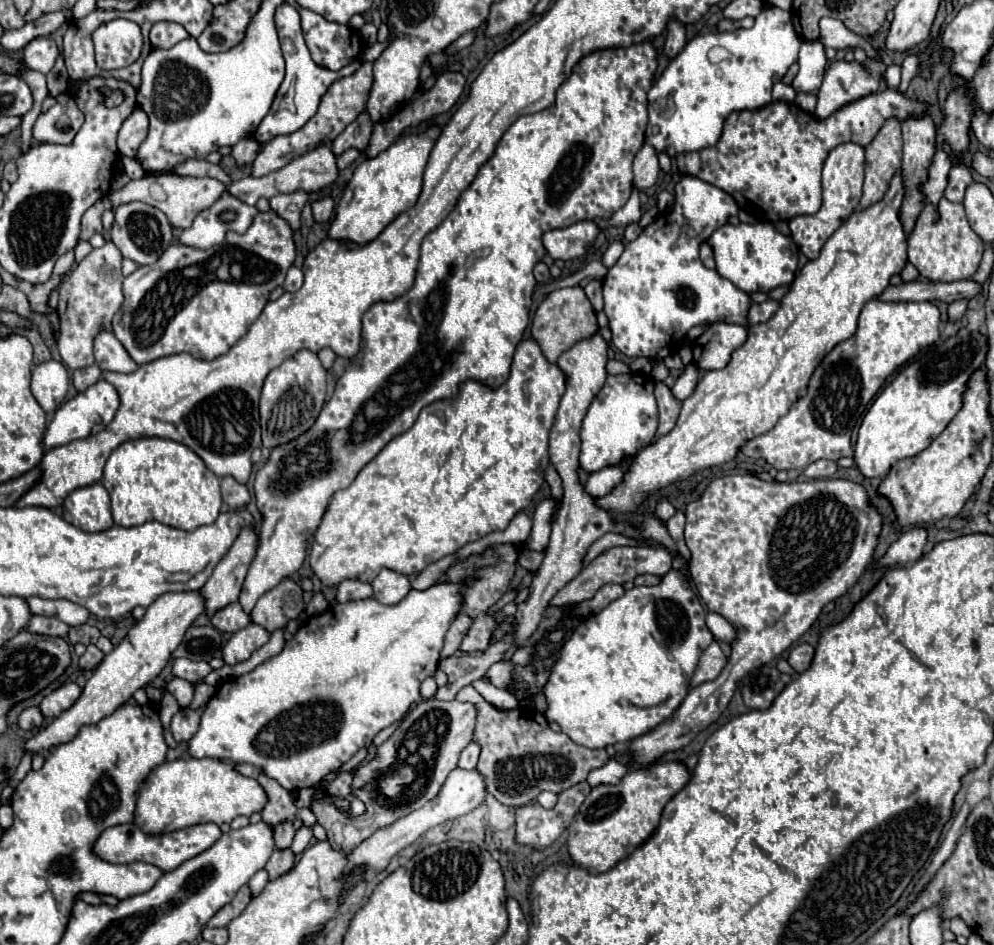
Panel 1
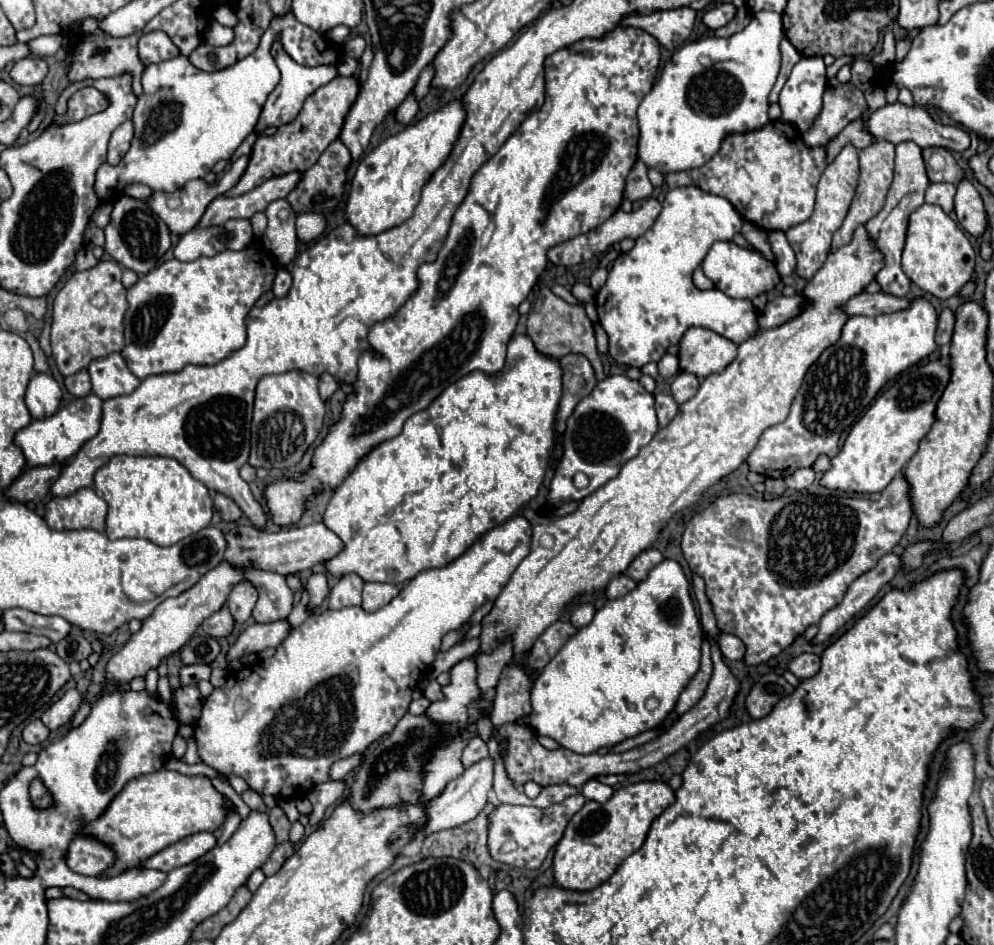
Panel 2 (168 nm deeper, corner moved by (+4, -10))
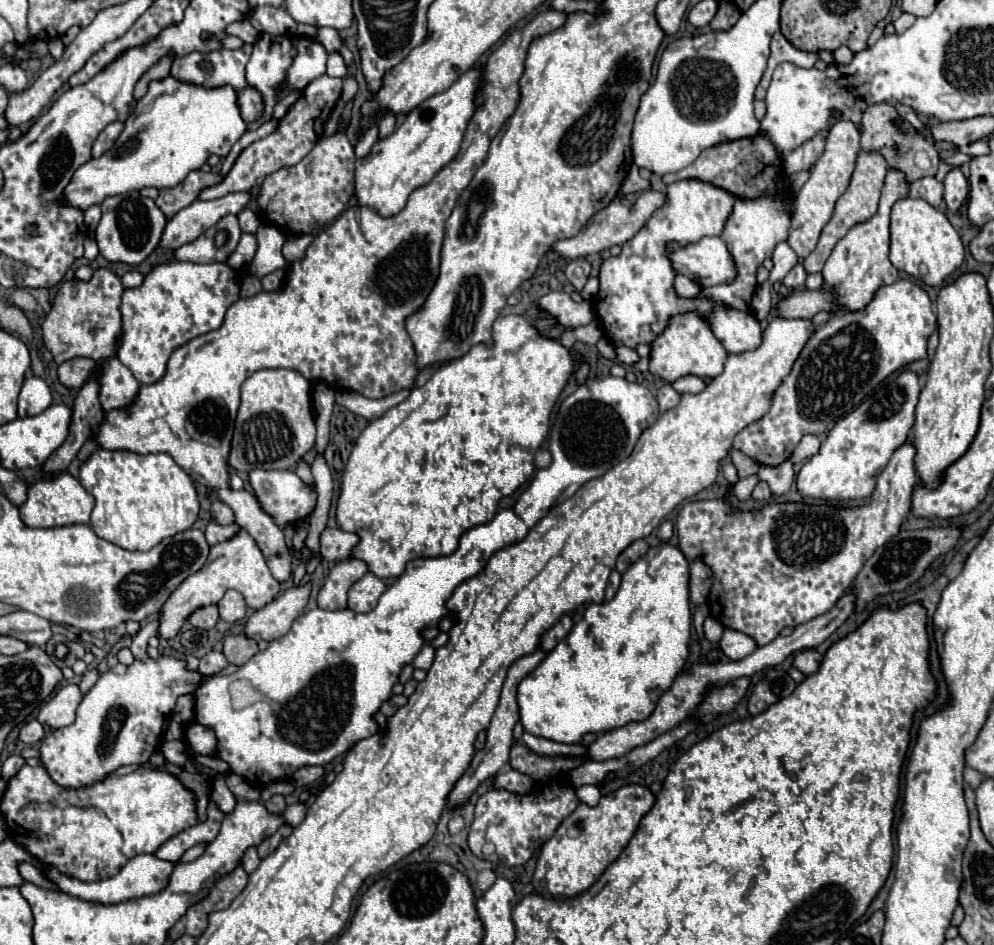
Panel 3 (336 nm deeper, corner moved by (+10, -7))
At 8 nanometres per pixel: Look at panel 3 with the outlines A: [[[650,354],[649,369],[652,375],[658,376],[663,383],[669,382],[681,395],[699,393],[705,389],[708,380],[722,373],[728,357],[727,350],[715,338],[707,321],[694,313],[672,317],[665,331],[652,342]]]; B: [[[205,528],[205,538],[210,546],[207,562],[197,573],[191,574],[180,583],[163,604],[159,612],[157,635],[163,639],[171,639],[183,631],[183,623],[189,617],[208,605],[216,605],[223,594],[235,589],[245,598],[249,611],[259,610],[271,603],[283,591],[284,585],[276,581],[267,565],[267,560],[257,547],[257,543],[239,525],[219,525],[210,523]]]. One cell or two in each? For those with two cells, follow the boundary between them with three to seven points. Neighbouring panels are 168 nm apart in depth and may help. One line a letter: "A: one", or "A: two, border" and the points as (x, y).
A: two, border (706, 381), (695, 374), (684, 374), (669, 383)
B: two, border (240, 529), (235, 536), (228, 540), (217, 542), (210, 546)

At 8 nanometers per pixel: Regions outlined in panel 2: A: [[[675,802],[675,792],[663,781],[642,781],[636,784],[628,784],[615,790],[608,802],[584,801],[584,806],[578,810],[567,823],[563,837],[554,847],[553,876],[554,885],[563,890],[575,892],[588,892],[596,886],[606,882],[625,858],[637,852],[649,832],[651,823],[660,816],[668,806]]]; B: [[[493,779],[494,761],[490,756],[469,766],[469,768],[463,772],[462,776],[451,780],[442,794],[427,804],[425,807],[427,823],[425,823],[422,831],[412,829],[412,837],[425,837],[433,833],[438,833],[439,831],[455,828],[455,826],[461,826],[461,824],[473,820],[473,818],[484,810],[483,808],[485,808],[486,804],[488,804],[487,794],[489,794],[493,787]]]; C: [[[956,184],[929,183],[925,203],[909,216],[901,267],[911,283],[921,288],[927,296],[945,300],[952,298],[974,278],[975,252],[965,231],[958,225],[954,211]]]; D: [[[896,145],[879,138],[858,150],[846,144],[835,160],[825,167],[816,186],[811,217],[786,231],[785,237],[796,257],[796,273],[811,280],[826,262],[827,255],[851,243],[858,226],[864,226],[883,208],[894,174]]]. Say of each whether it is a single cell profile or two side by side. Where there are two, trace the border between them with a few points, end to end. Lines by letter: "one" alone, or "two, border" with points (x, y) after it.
A: one
B: one
C: two, border (925, 203), (936, 204), (948, 214), (952, 214)
D: two, border (858, 150), (859, 174), (854, 196), (842, 224), (831, 236), (830, 252)

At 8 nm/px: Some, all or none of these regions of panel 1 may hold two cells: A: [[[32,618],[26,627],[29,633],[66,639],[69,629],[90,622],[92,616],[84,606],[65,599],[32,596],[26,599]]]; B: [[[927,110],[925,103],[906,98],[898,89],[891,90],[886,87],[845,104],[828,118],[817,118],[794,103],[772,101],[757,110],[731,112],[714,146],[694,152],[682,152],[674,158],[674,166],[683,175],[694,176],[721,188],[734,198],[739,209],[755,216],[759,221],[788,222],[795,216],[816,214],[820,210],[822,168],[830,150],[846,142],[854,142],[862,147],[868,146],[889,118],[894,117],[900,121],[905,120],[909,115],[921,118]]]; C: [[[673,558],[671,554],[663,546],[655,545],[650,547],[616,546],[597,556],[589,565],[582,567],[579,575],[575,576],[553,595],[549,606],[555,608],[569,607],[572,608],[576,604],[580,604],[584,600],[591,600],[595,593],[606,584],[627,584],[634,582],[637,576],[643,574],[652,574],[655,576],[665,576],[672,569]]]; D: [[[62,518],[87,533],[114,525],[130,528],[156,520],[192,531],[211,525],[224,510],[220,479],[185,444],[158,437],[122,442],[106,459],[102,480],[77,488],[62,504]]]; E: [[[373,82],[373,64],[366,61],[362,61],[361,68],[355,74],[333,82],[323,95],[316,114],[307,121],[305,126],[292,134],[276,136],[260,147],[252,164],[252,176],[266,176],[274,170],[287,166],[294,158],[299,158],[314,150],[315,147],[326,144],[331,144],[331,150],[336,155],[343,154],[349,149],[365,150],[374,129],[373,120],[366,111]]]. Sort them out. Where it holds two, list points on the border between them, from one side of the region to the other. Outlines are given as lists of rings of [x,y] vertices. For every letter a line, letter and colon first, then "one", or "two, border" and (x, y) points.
A: two, border (32, 615), (54, 616), (70, 626)
B: one
C: one
D: two, border (100, 482), (109, 496), (109, 507), (114, 524)
E: two, border (365, 111), (351, 121), (331, 143)

